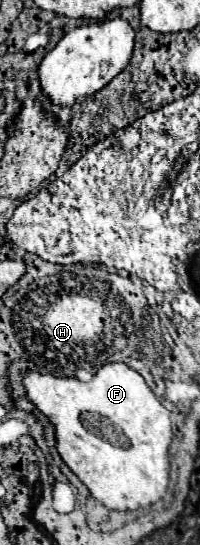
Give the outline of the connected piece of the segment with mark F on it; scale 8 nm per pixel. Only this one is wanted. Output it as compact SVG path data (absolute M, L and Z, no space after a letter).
M108 363L88 383L78 381L74 377L60 379L52 375L26 371L24 387L28 399L54 423L60 457L88 487L90 495L98 499L104 507L114 511L148 509L166 495L170 483L168 449L172 443L170 411L150 391L144 377L138 371L130 369L124 363Z

